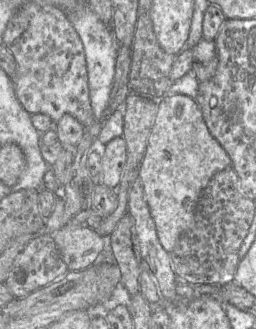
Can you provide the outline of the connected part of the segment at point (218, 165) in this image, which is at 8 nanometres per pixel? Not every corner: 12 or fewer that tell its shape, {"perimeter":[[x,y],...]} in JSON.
{"perimeter":[[195,99],[157,100],[138,176],[171,253],[231,167]]}

